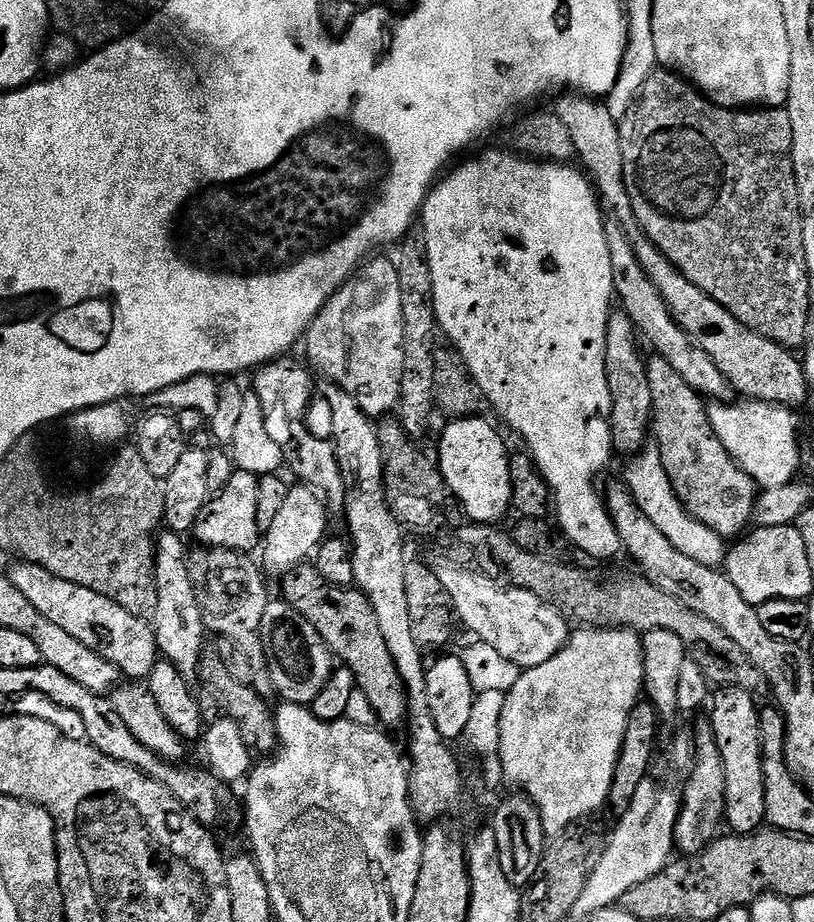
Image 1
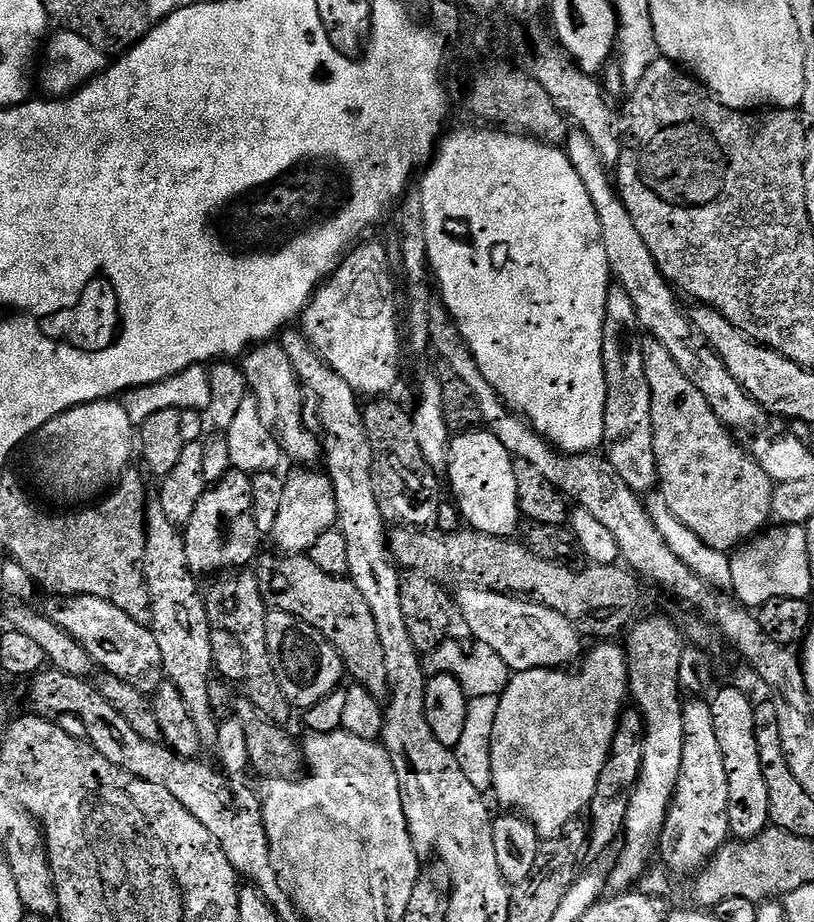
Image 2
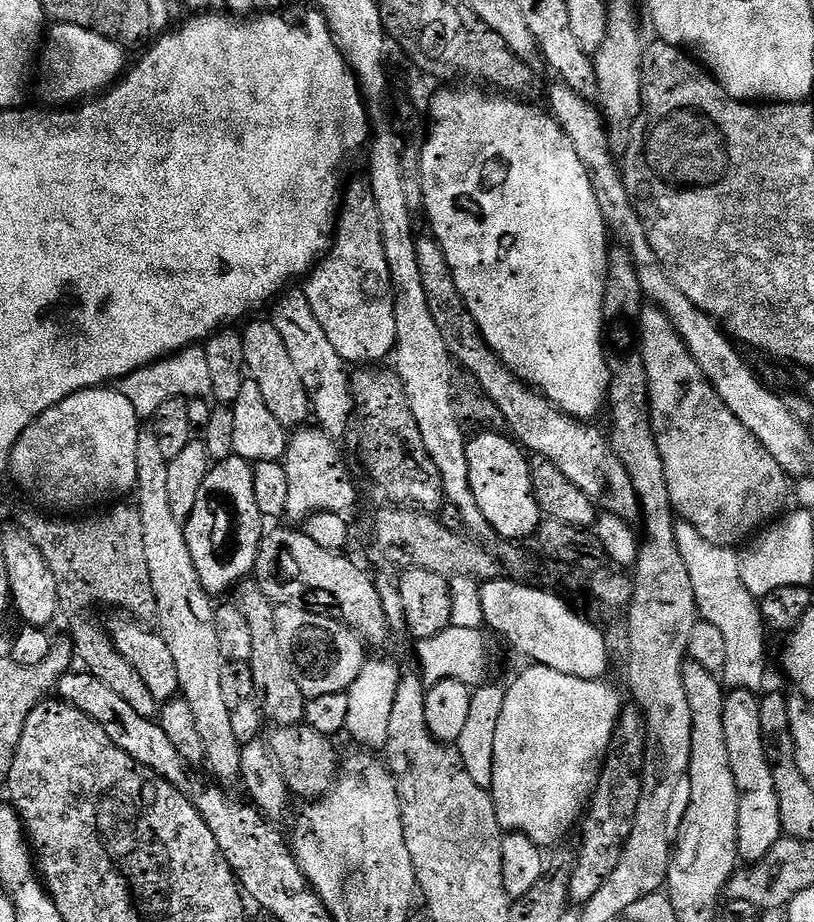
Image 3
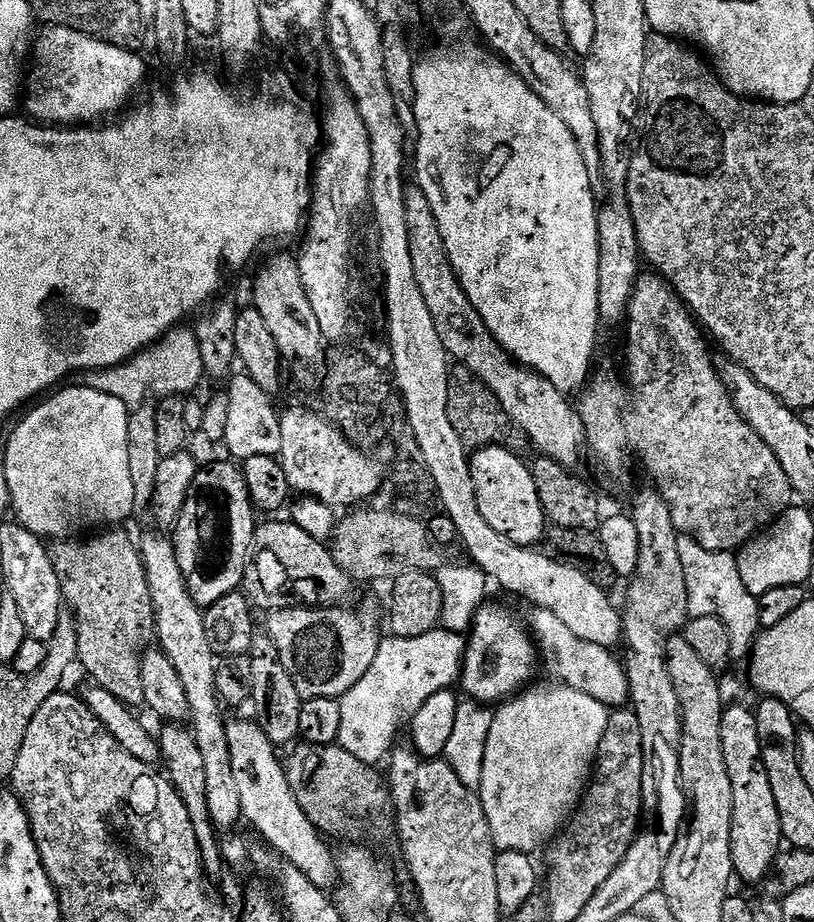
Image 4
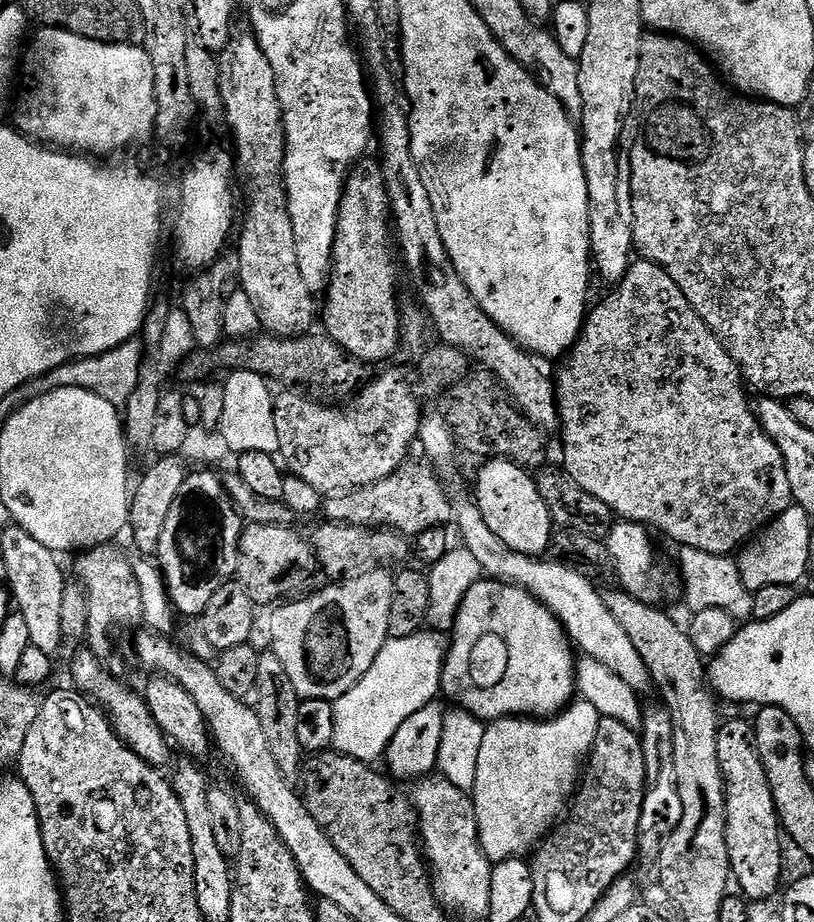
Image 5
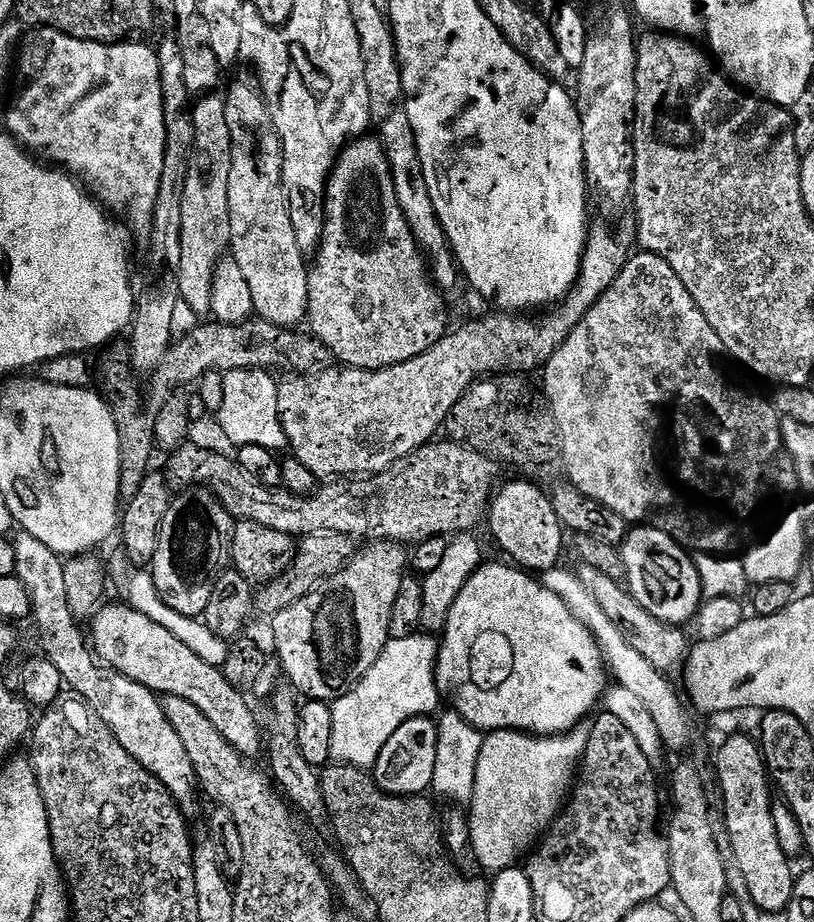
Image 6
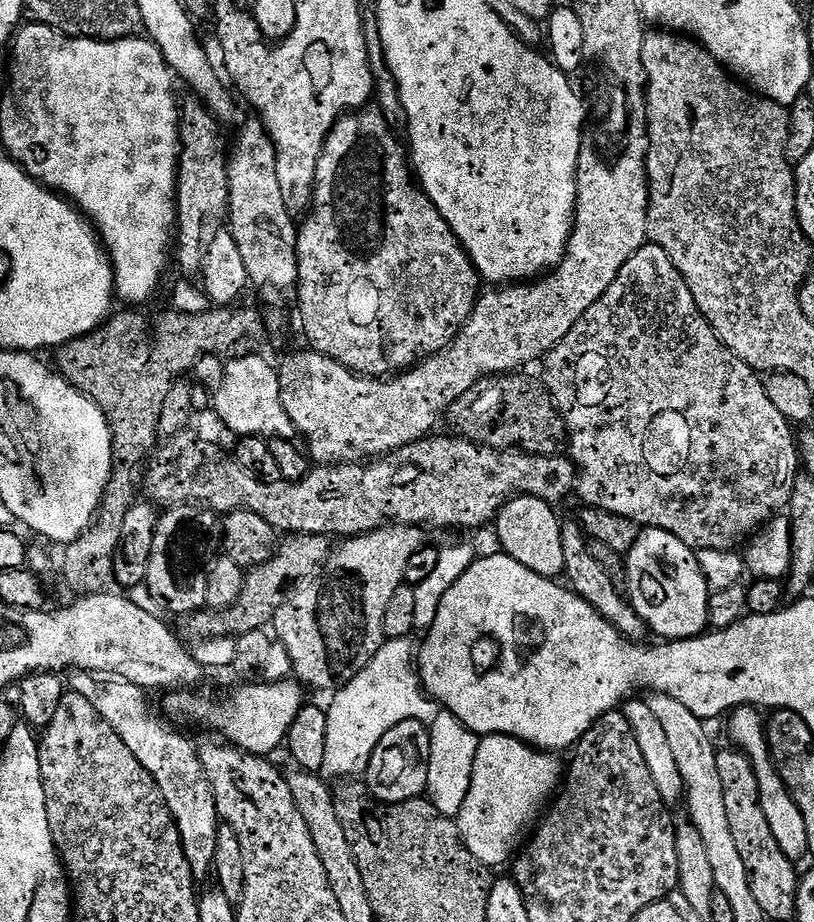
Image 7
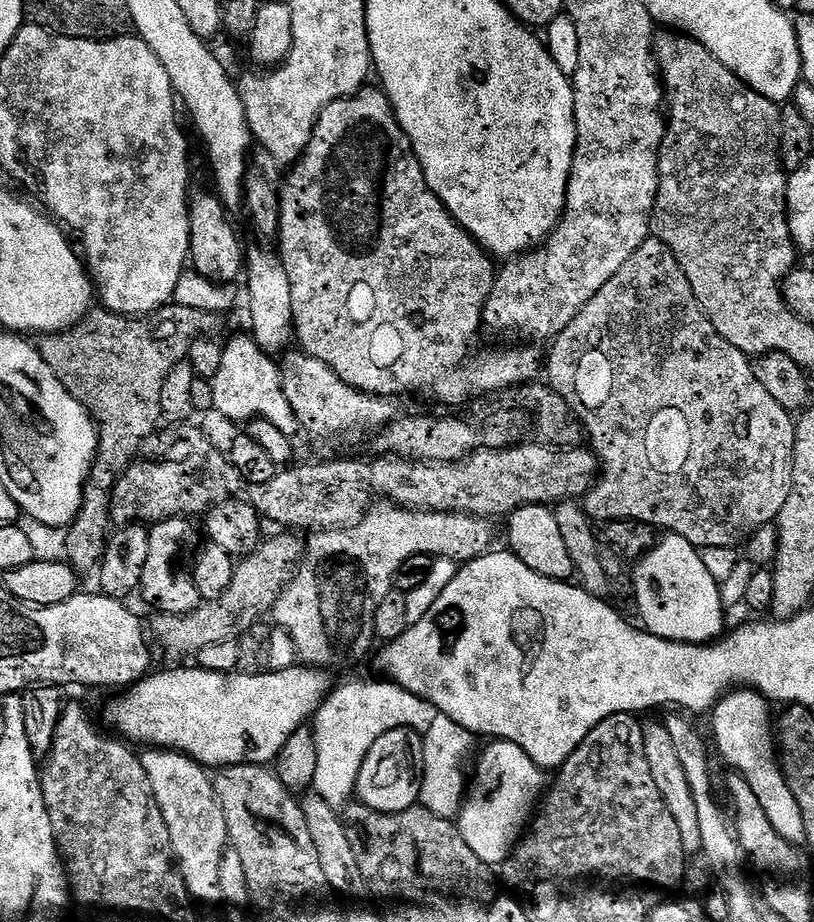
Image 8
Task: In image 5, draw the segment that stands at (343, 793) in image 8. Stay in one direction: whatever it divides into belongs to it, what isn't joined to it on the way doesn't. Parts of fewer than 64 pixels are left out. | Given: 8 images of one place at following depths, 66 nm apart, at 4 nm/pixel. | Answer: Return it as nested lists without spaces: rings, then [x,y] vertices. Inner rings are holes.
[[[421,630],[415,632],[412,636],[406,638],[398,638],[397,640],[389,638],[382,646],[382,650],[378,650],[378,658],[374,658],[374,666],[370,666],[370,670],[366,670],[366,674],[358,681],[355,686],[346,694],[339,696],[332,705],[334,710],[334,738],[332,739],[332,748],[337,752],[341,752],[343,756],[350,758],[358,758],[365,762],[376,762],[376,759],[383,757],[387,753],[390,742],[394,738],[394,734],[398,734],[398,726],[402,726],[402,722],[406,722],[406,718],[410,718],[410,714],[414,714],[414,710],[422,710],[422,706],[433,703],[441,695],[440,679],[442,678],[442,670],[444,669],[444,659],[448,657],[449,641],[446,639],[445,633],[431,630]]]

